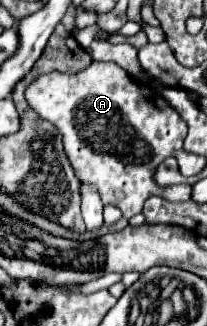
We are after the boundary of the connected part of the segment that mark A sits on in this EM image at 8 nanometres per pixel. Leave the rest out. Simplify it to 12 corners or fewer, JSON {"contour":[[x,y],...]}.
{"contour":[[115,62],[33,80],[75,176],[131,218],[185,120]]}

